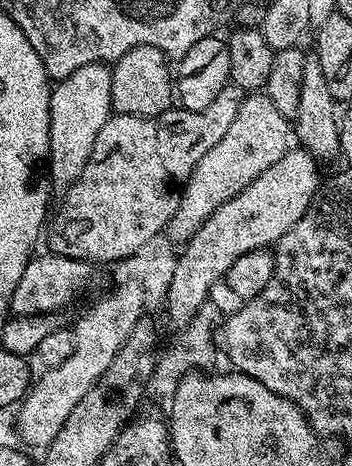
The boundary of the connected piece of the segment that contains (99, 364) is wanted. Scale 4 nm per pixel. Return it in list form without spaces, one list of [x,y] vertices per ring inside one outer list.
[[[129,282],[119,284],[112,294],[99,298],[91,308],[73,323],[75,343],[73,352],[65,364],[44,369],[43,375],[34,379],[33,385],[17,406],[17,427],[19,441],[24,447],[39,446],[46,448],[61,432],[61,424],[69,420],[69,412],[77,408],[81,396],[97,384],[97,380],[113,364],[113,356],[121,352],[125,340],[129,340],[129,332],[137,328],[137,324],[145,317],[143,294],[136,285]]]

